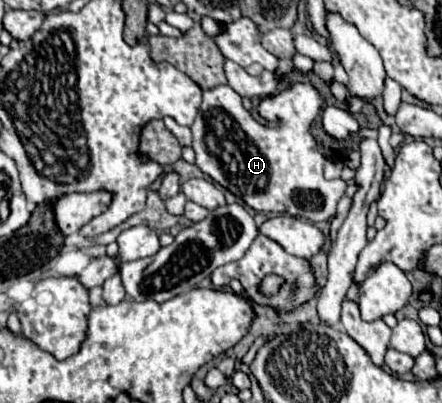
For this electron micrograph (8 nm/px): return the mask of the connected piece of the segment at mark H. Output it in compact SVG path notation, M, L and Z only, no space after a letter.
M218 85L204 91L202 107L190 129L200 171L218 179L222 187L254 211L288 213L314 223L334 217L346 183L342 179L324 179L324 155L318 151L318 143L308 127L262 125L244 109L242 97L230 85Z

